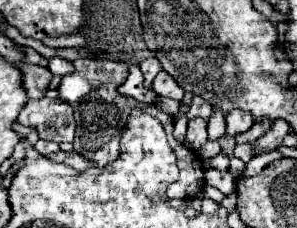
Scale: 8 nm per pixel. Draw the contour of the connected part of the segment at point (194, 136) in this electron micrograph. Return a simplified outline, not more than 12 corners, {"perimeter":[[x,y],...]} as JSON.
{"perimeter":[[202,117],[188,121],[184,141],[196,151],[208,139],[208,121]]}

